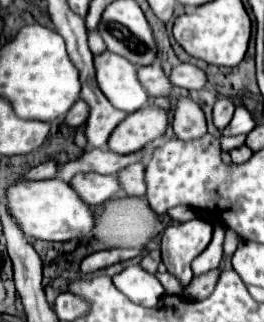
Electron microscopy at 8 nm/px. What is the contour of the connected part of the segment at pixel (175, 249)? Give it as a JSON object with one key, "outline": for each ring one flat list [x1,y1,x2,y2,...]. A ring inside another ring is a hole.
{"outline":[[201,218,183,224,173,224,163,232,161,240,163,264,167,266,167,272,179,280,183,288,193,278,191,260,207,248,207,244,211,242,211,234,213,226]]}

